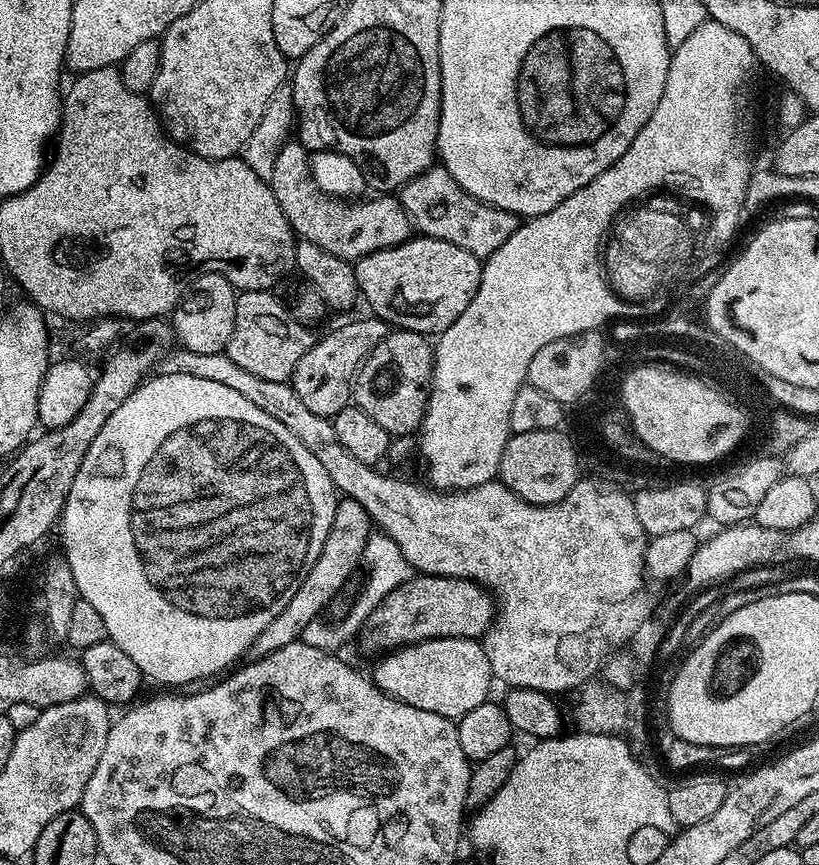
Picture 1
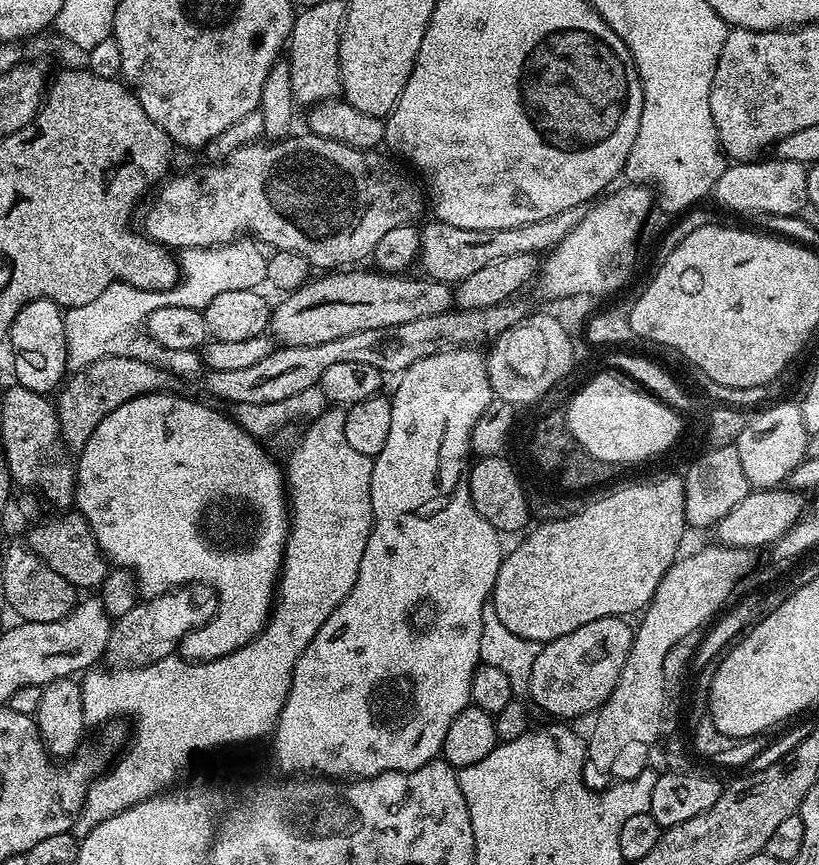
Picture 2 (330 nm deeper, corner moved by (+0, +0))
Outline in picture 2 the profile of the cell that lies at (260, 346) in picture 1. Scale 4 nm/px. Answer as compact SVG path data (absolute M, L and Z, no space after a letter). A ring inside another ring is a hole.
M332 270L317 275L297 292L287 293L281 299L284 301L272 308L271 335L287 347L314 346L318 342L343 338L358 330L402 326L402 322L442 314L453 307L453 285L441 280L413 274L385 274L379 270L356 271L360 270Z

